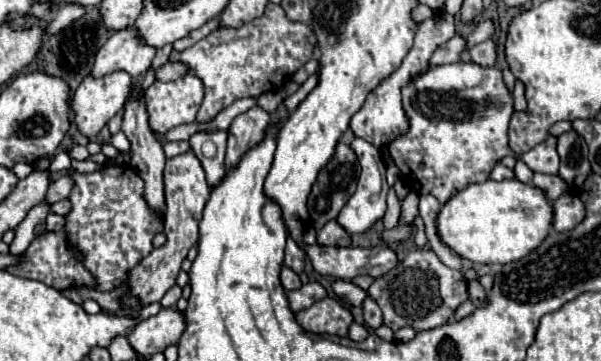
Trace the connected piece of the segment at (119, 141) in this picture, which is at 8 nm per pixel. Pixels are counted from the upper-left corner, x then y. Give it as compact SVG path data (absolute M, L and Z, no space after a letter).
M123 132L111 136L111 138L105 140L103 144L111 144L111 146L115 146L115 148L121 150L121 152L129 152L129 148L131 148L131 142L129 142L129 138L127 138Z

